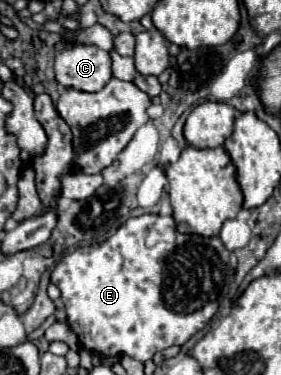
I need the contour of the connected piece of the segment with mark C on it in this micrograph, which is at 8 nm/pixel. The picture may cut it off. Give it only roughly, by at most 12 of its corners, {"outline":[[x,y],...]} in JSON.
{"outline":[[55,45],[55,79],[99,91],[111,55],[95,45]]}

